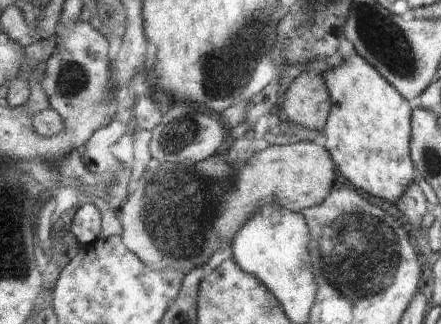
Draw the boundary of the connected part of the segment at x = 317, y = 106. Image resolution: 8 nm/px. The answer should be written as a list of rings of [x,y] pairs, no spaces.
[[[310,70],[301,72],[283,96],[282,108],[288,121],[315,131],[325,128],[331,98],[322,74]]]

